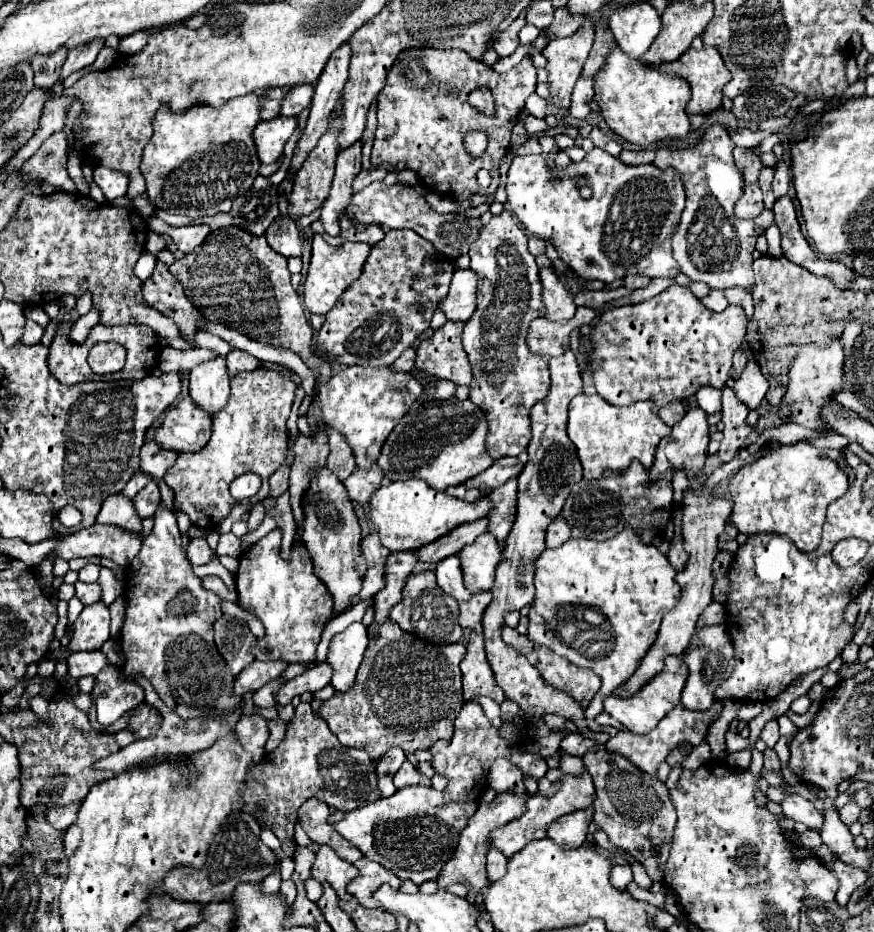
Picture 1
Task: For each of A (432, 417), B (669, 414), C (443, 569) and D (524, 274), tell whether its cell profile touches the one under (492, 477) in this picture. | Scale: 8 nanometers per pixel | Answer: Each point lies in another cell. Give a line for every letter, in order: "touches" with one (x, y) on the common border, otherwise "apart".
A: touches (480, 472)
B: apart
C: apart
D: touches (505, 456)

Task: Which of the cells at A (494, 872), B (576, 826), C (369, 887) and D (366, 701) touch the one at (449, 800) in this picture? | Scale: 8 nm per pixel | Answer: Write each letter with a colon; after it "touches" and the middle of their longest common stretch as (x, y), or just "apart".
A: apart
B: apart
C: touches (383, 866)
D: touches (452, 728)

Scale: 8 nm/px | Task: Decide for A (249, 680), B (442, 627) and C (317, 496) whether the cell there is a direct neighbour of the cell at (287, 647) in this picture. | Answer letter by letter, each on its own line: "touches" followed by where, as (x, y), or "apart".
A: touches (272, 660)
B: apart
C: touches (319, 577)

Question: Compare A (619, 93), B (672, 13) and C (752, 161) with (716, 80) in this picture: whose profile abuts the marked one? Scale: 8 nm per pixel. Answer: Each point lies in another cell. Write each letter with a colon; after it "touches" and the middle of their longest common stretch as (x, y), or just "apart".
A: touches (687, 84)
B: touches (674, 60)
C: apart

